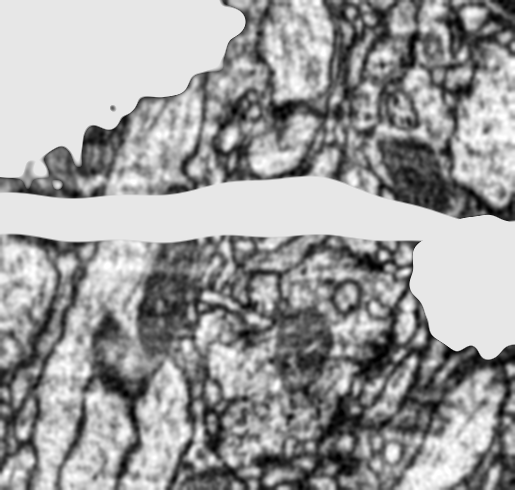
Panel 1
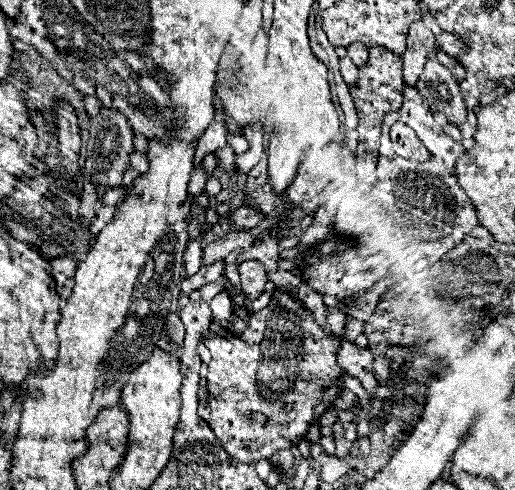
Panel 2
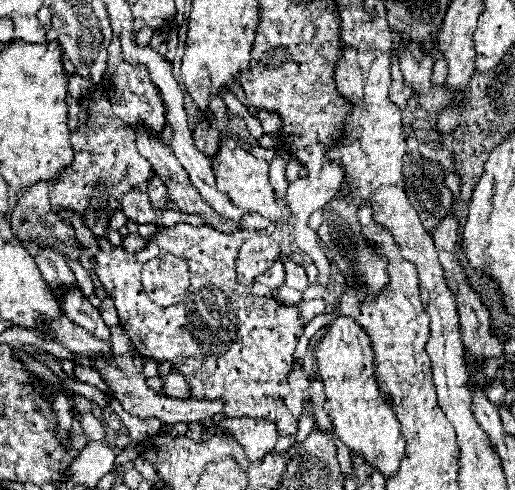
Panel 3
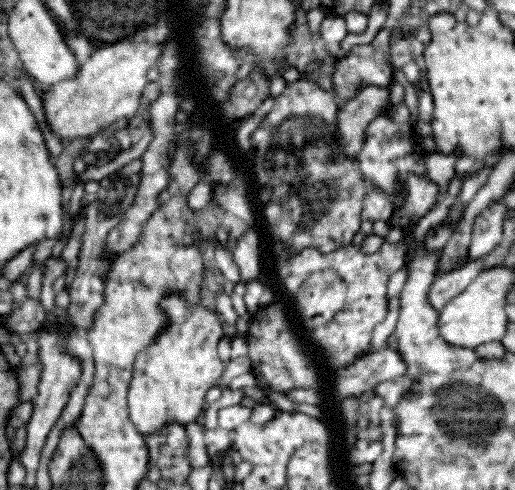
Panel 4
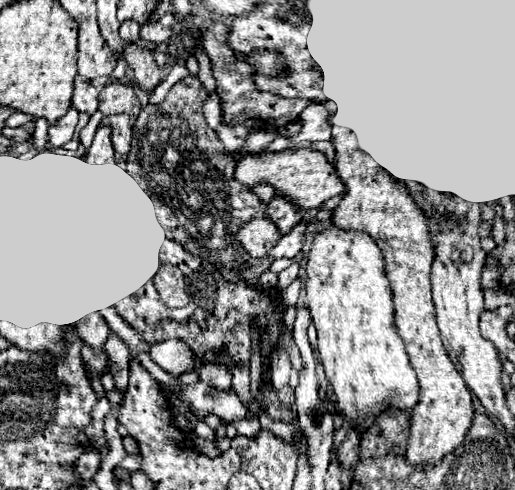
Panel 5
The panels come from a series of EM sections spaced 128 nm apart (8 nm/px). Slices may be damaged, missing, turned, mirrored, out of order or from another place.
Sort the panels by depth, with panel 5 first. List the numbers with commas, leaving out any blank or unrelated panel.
5, 4, 3, 1, 2

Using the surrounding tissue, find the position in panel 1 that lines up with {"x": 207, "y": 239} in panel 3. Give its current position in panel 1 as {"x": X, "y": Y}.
{"x": 307, "y": 262}

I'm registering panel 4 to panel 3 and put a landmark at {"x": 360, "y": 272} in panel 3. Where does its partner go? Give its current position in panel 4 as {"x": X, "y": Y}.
{"x": 179, "y": 281}

